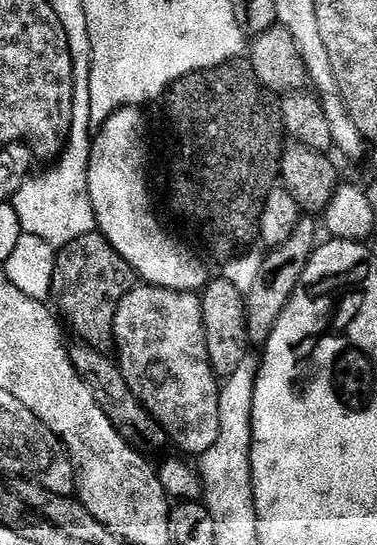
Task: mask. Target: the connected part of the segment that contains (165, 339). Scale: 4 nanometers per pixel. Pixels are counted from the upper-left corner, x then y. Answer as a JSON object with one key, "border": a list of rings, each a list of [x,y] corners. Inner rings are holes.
{"border":[[[137,284],[134,290],[129,290],[120,295],[121,303],[115,312],[115,324],[113,325],[112,341],[117,342],[117,354],[115,353],[115,361],[123,372],[123,378],[127,380],[127,388],[131,388],[131,392],[135,392],[138,401],[141,402],[143,408],[147,410],[149,415],[157,421],[157,425],[170,438],[179,449],[180,453],[185,456],[194,454],[194,456],[203,455],[220,436],[220,392],[222,383],[219,381],[217,373],[211,368],[211,360],[207,352],[207,336],[203,326],[203,308],[201,307],[201,299],[196,293],[188,290],[168,290],[162,286],[150,286],[148,284]]]}

